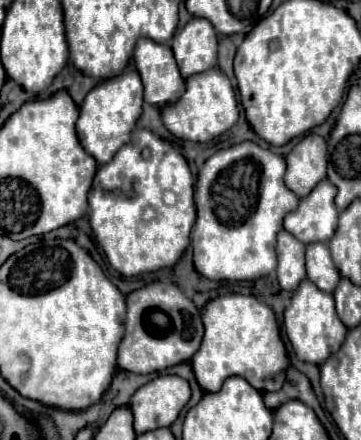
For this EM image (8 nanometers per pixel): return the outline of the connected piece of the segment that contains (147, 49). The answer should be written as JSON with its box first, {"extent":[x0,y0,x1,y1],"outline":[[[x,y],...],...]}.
{"extent":[135,39,185,105],"outline":[[[141,39],[135,47],[135,67],[145,87],[145,101],[151,105],[175,103],[185,93],[185,79],[181,77],[173,51],[167,45]]]}

